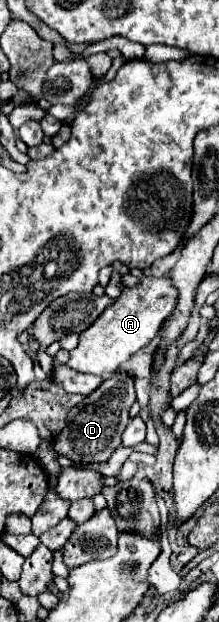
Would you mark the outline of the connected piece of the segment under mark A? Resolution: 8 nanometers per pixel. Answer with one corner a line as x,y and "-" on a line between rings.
143,274
135,286
123,286
121,296
105,308
95,324
79,334
79,346
71,350
71,360
67,362
67,366
79,372
107,372
107,376
113,374
137,350
153,340
153,336
161,330
163,322
173,314
175,304
177,290
173,288
171,278
151,278

